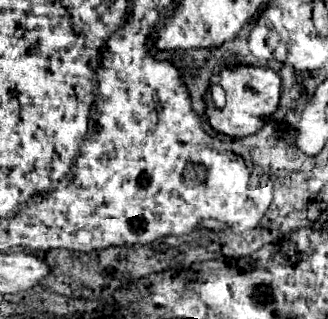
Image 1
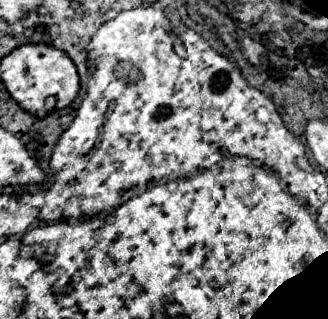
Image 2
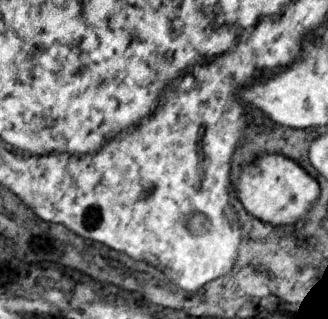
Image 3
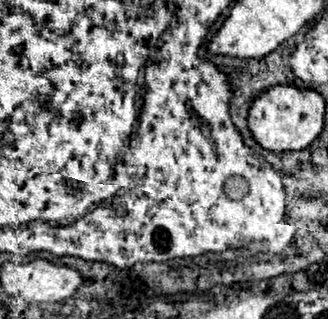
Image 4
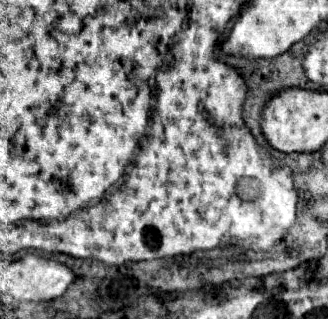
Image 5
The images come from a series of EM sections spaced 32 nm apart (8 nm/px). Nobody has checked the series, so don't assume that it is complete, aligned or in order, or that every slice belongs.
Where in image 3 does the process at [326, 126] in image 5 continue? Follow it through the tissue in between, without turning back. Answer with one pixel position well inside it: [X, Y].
[277, 191]

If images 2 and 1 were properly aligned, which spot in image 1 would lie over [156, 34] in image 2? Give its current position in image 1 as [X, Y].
[235, 212]

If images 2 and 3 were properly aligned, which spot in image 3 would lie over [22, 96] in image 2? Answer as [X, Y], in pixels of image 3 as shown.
[284, 164]

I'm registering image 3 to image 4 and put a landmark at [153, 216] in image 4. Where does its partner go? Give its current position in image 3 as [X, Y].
[97, 193]

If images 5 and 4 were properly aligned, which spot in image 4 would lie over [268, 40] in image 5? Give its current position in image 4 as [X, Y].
[257, 39]

